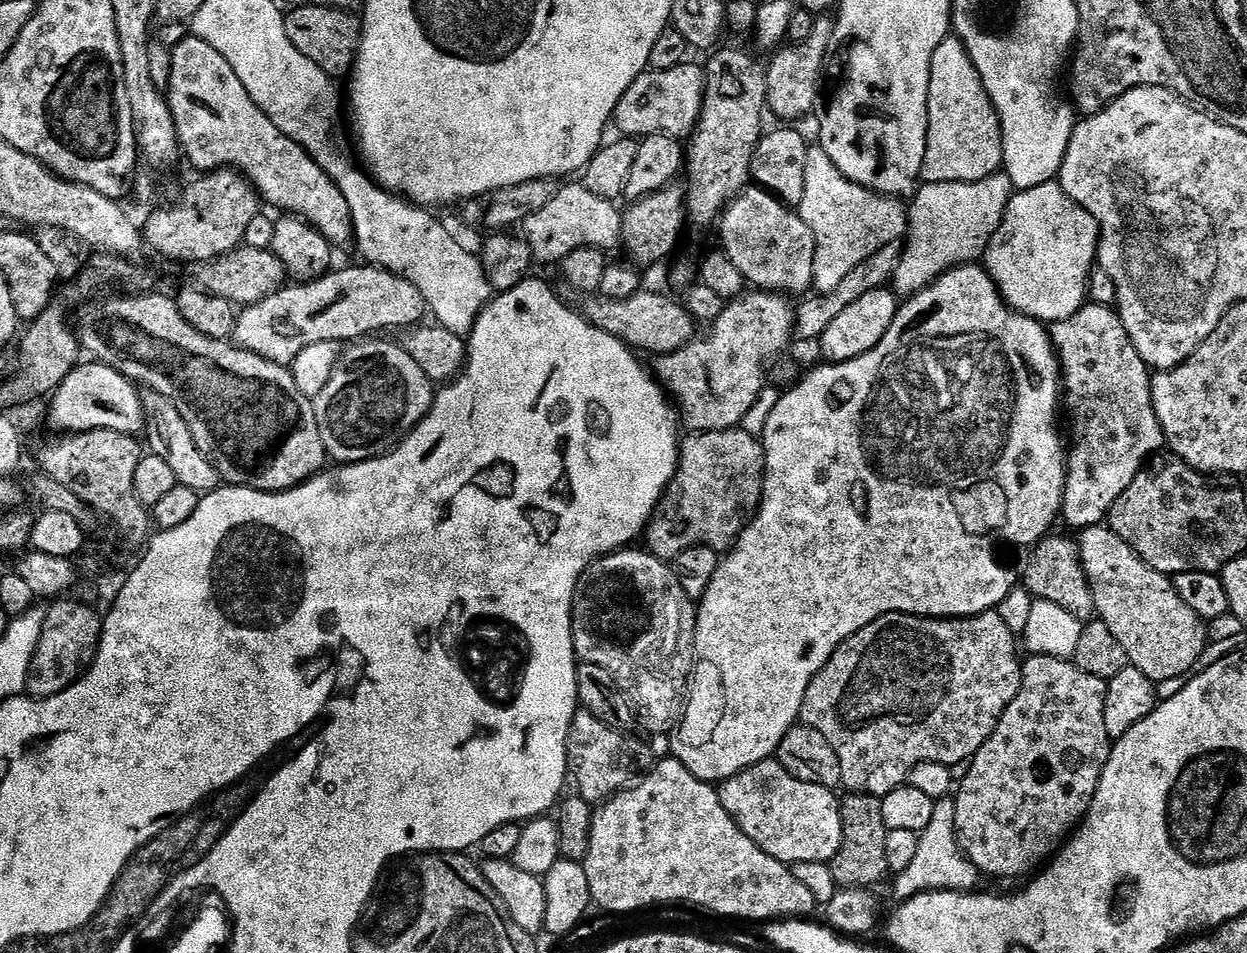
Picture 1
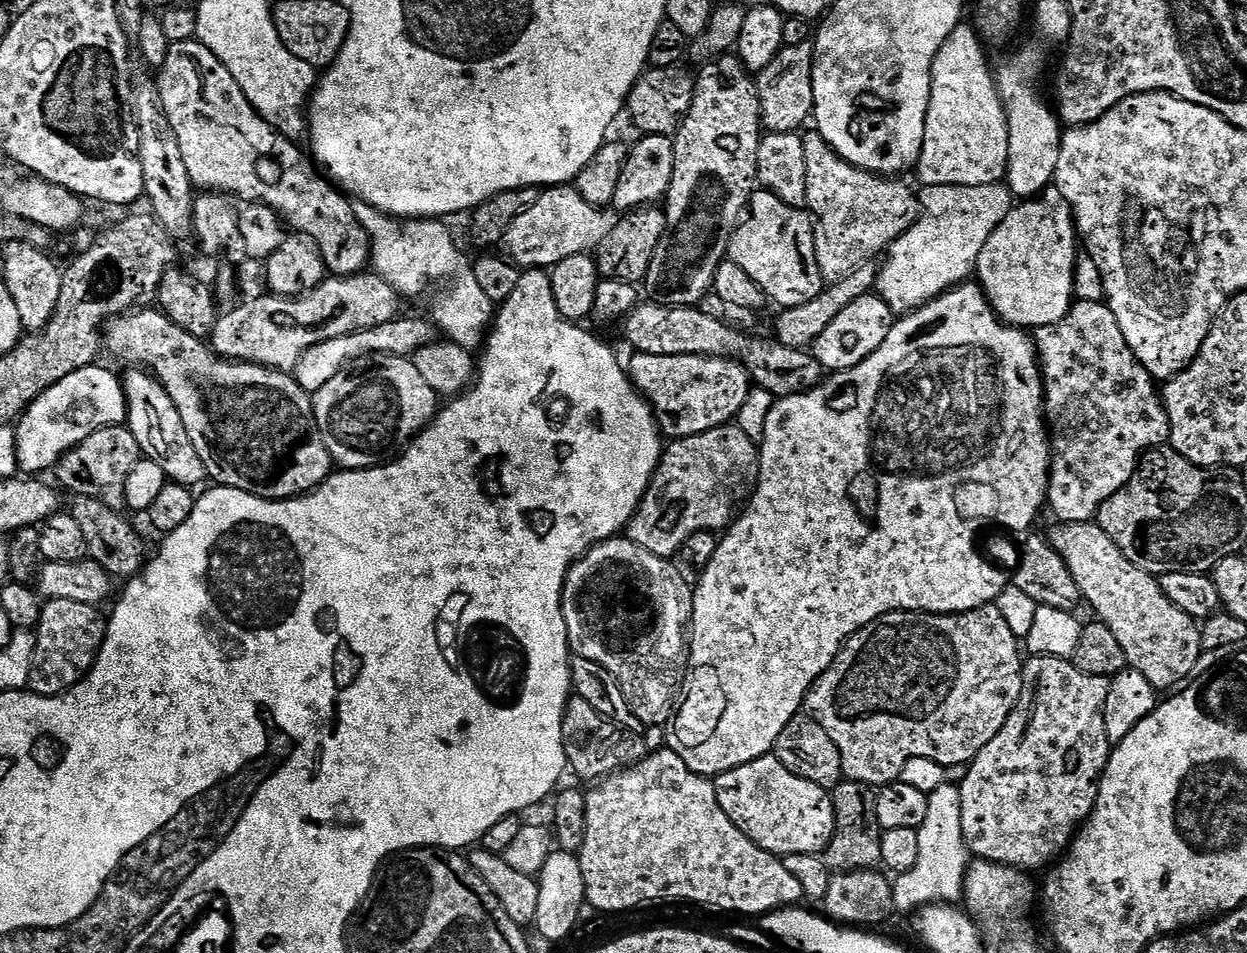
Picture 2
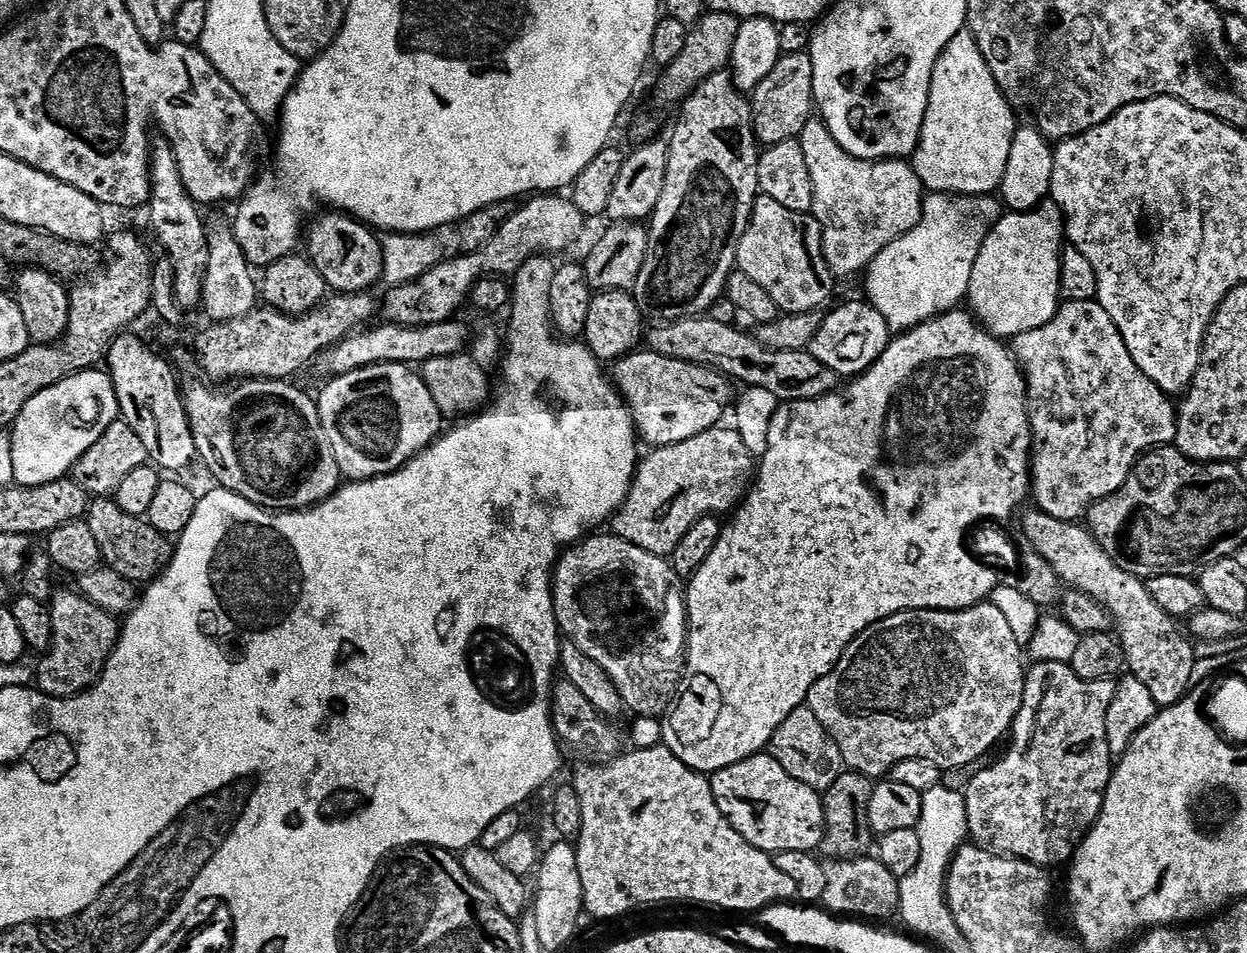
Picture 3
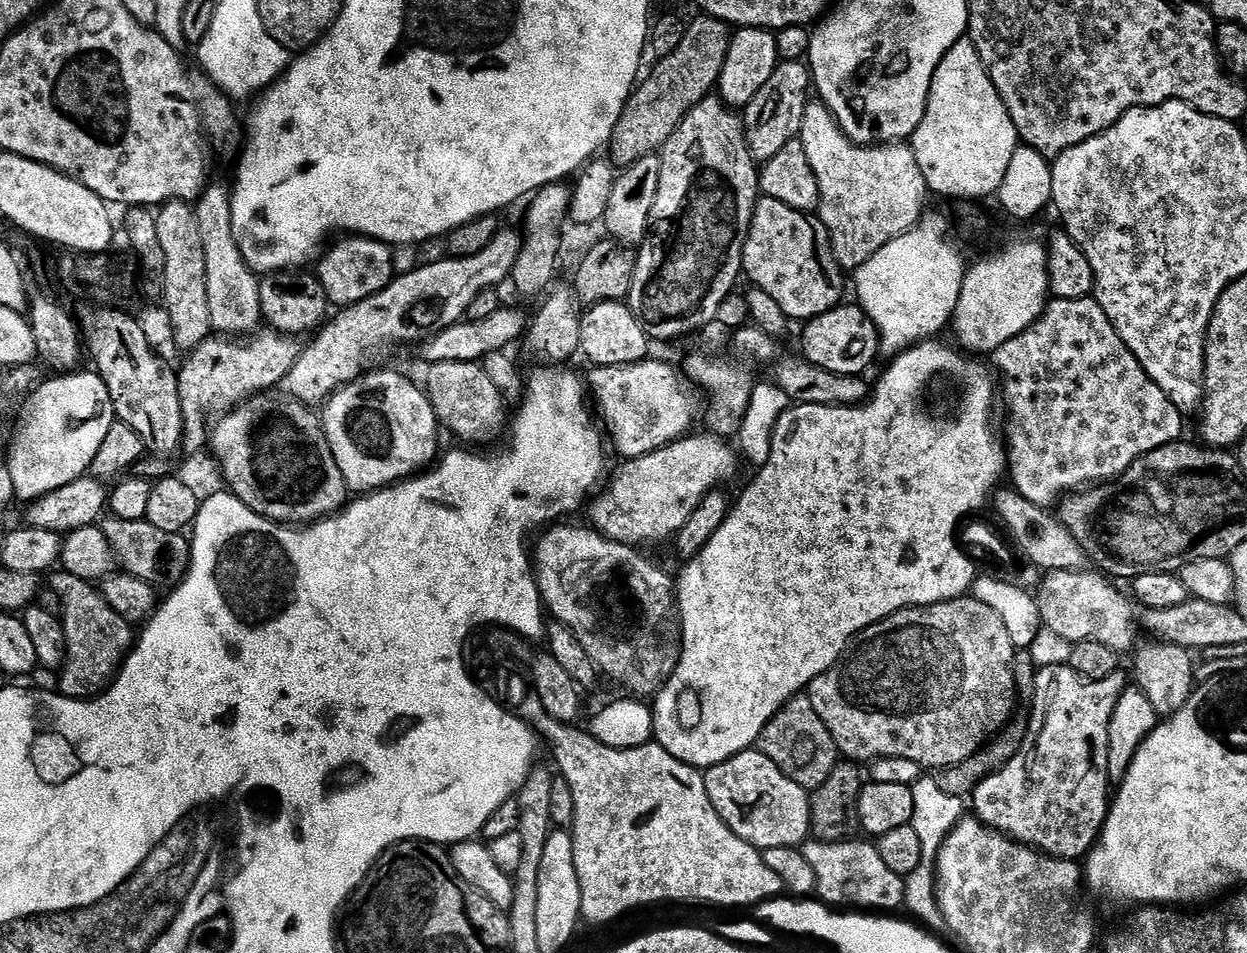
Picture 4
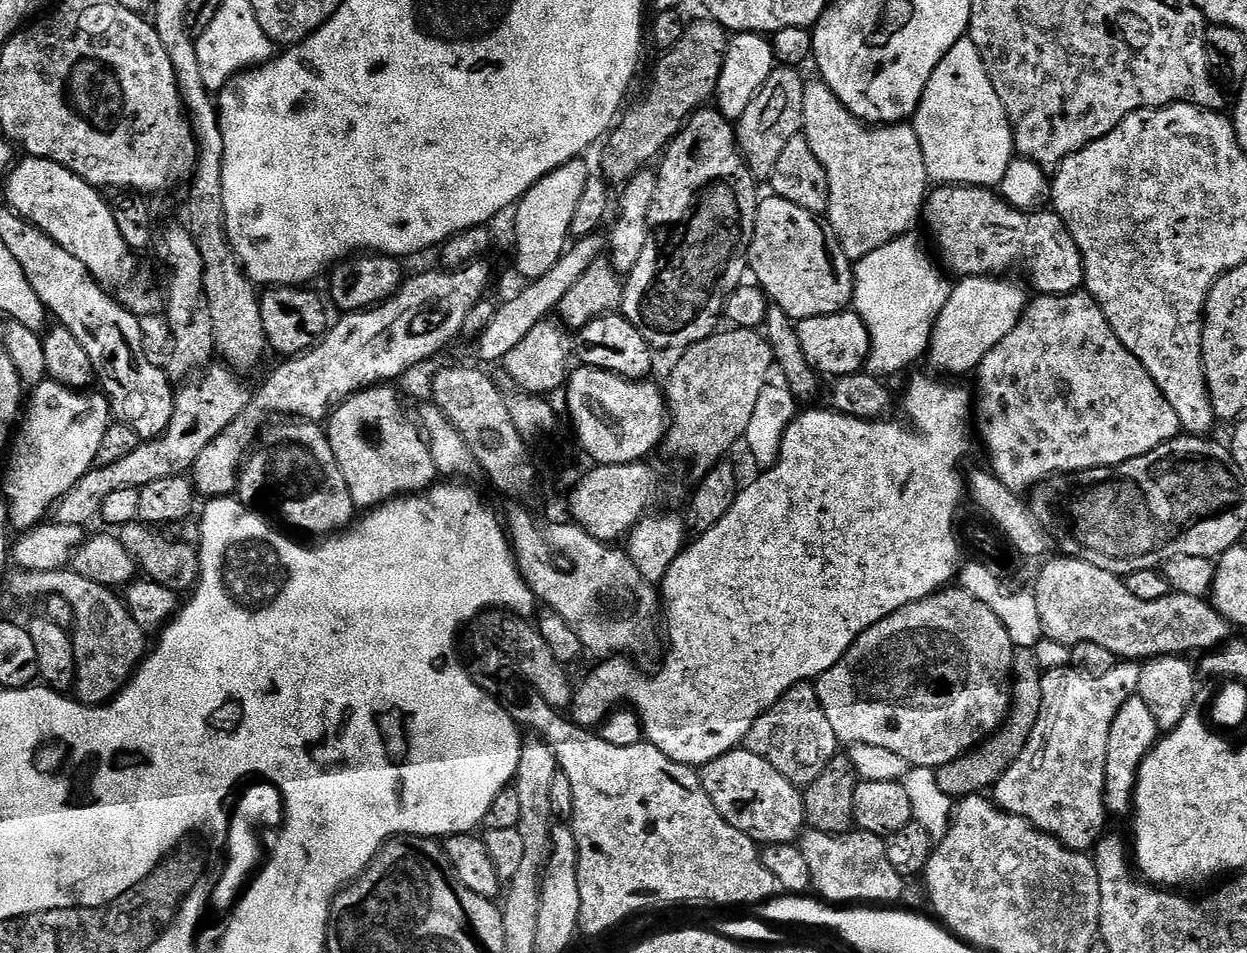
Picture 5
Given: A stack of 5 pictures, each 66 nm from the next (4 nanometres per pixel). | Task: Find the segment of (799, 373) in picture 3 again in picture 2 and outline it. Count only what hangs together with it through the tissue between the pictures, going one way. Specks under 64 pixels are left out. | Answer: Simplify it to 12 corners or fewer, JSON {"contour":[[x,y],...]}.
{"contour":[[637,303],[636,352],[737,360],[773,398],[826,370],[811,351],[759,340],[698,306]]}

